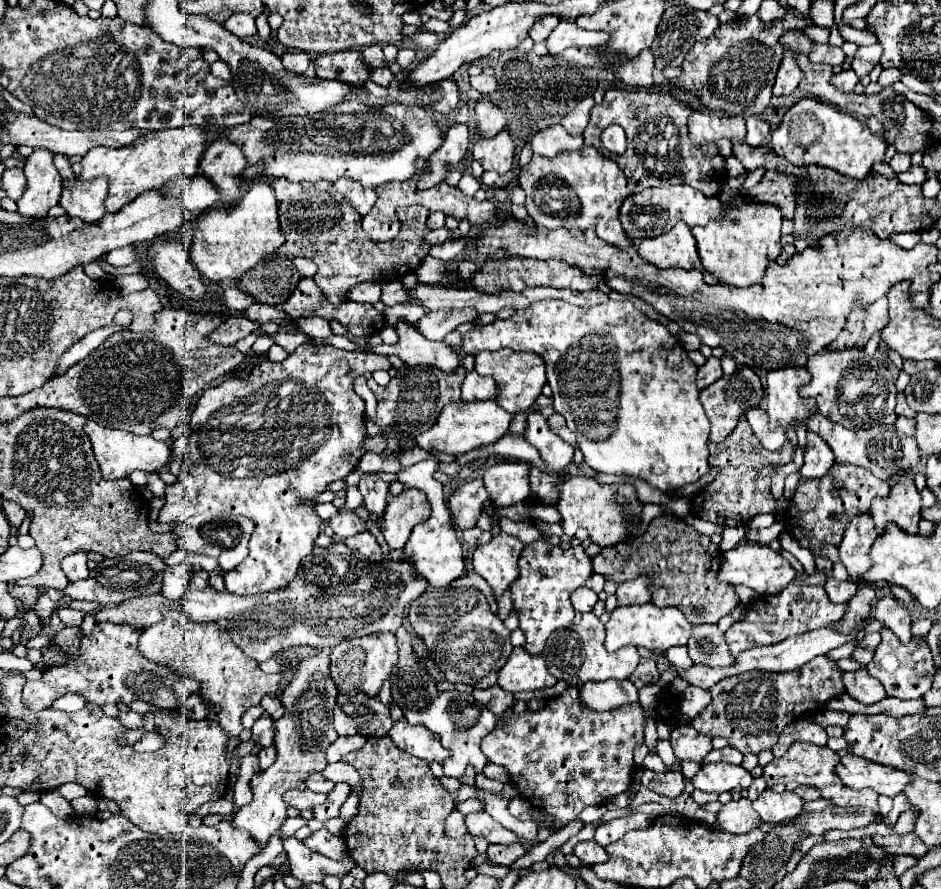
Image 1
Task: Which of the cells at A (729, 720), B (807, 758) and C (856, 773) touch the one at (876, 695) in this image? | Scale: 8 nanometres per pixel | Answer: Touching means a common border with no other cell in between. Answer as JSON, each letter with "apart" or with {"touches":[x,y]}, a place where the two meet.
{"A":{"touches":[842,682]},"B":"apart","C":"apart"}

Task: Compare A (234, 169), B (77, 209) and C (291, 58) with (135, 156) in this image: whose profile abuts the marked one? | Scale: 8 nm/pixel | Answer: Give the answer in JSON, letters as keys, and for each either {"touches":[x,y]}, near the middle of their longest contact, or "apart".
{"A":{"touches":[201,158]},"B":{"touches":[107,189]},"C":"apart"}

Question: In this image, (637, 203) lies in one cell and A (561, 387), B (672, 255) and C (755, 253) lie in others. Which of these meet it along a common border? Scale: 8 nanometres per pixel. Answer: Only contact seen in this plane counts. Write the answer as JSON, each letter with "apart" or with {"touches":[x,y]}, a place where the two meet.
{"A":"apart","B":{"touches":[667,231]},"C":{"touches":[712,218]}}

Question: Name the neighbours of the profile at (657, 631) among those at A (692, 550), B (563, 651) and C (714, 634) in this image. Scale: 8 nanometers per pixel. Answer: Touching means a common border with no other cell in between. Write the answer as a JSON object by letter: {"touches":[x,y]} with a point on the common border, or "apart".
{"A":{"touches":[677,608]},"B":{"touches":[618,648]},"C":{"touches":[690,635]}}

